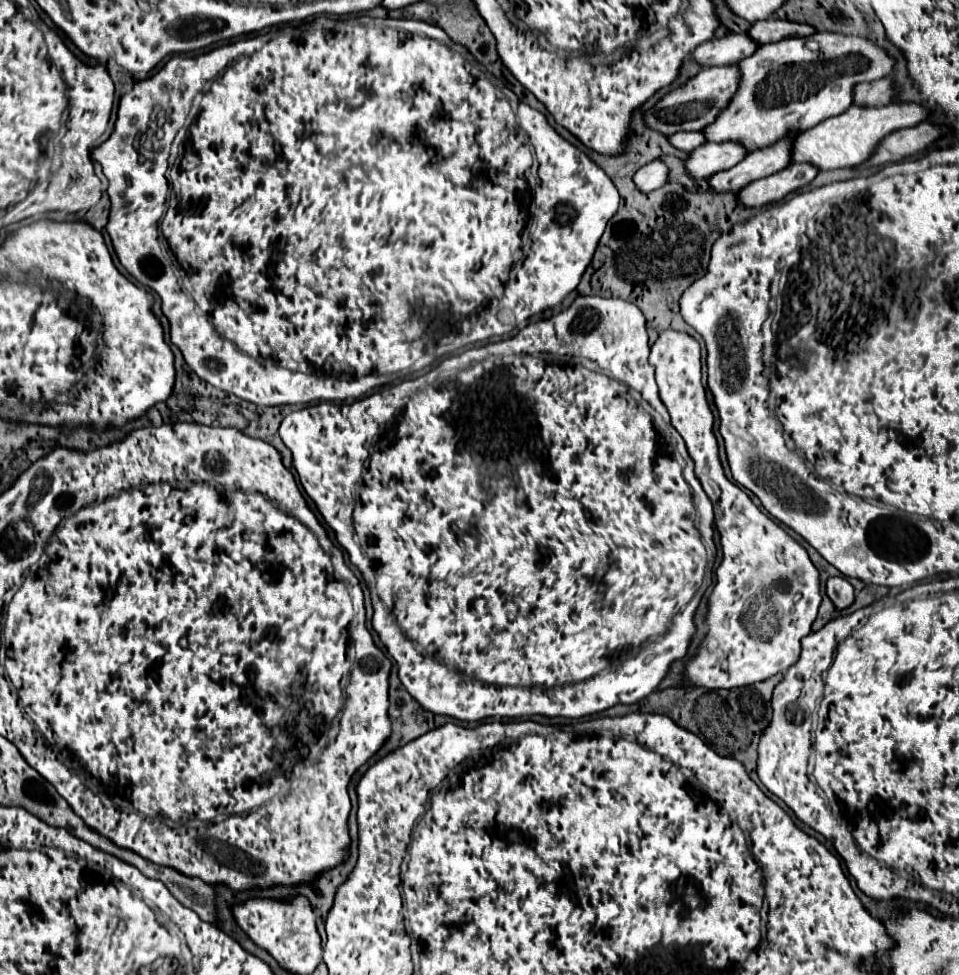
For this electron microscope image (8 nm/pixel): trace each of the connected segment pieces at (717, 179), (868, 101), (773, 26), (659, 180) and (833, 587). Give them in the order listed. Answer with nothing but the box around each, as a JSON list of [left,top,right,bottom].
[[709,138,793,192],[853,78,895,106],[747,20,815,44],[633,160,667,192],[827,576,853,610]]

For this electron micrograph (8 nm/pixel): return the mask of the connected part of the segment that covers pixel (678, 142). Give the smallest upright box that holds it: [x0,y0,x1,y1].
[669,132,705,152]

